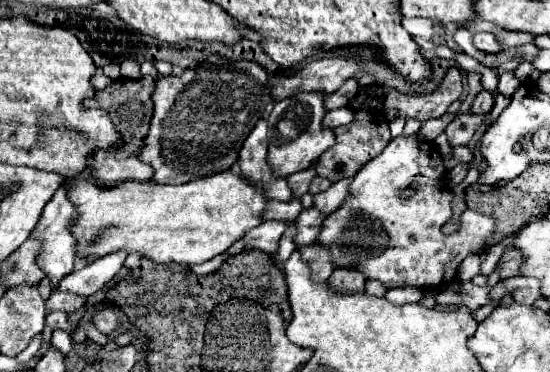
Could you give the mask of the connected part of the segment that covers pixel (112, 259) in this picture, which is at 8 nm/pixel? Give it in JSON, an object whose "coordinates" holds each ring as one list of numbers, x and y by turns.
{"coordinates":[[114,252,94,260,92,264,76,268,74,272,70,272,66,278,60,280,56,290,68,290,80,296,92,296,120,272,126,256,128,256,126,252]]}

